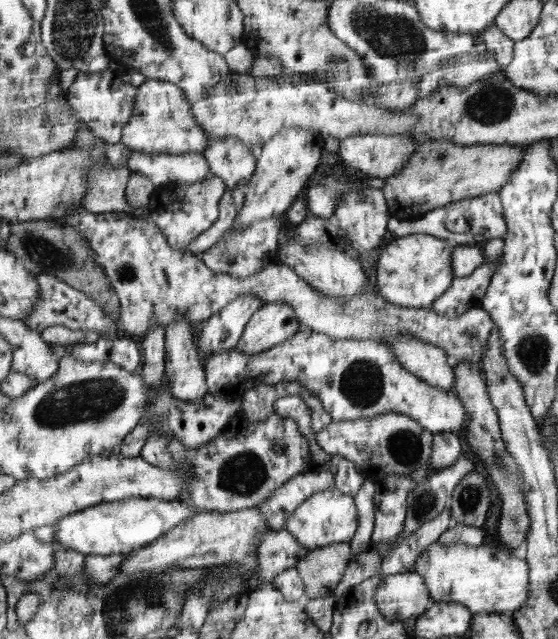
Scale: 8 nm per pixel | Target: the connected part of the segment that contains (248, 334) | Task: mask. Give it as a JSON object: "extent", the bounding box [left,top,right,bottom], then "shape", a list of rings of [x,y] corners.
{"extent":[237,302,299,355],"shape":[[[287,302],[263,304],[246,325],[237,350],[245,355],[265,353],[295,336],[297,332],[299,322],[293,306]]]}

